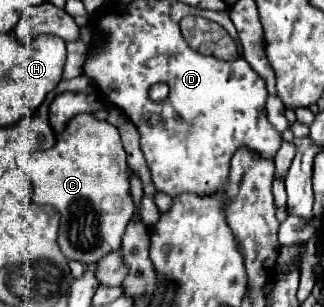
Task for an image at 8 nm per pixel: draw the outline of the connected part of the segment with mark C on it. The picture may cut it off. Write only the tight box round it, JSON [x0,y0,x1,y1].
[22,114,134,264]

